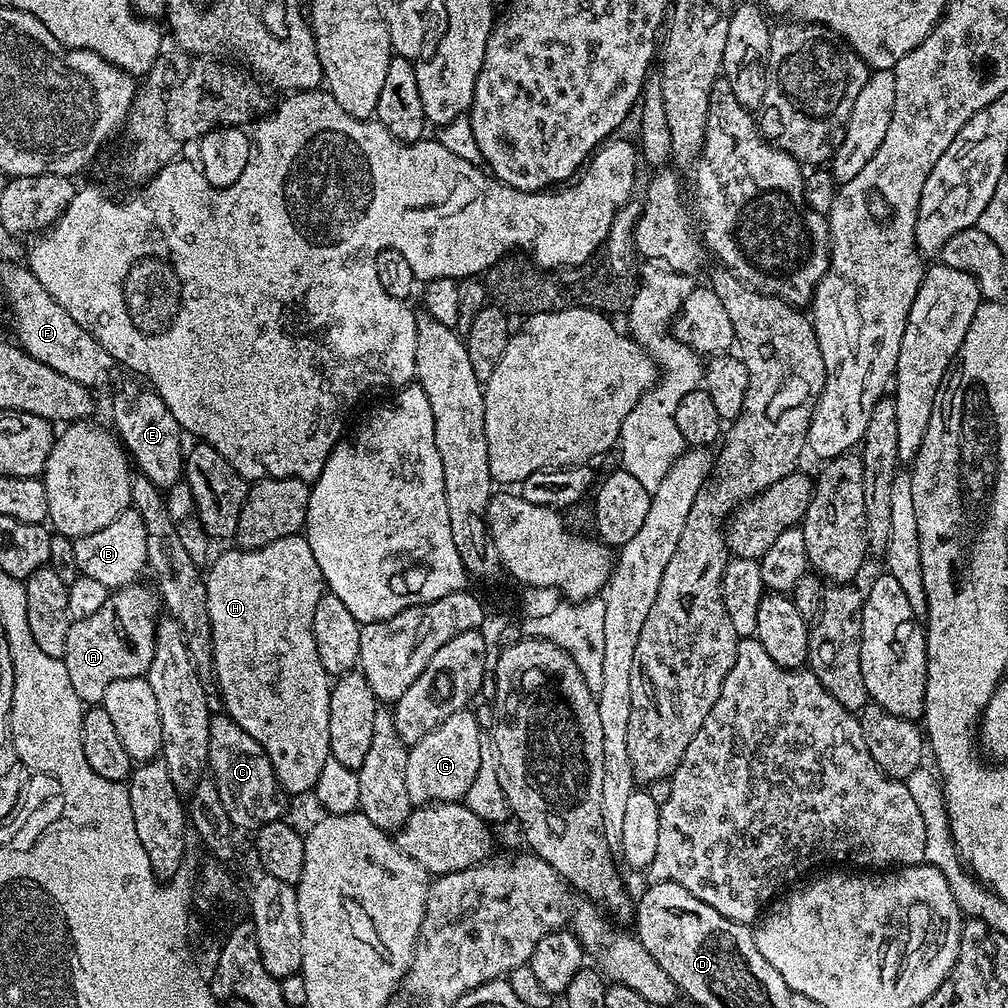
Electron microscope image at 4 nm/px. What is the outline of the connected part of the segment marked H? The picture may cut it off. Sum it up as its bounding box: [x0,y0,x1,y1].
[206,534,330,793]

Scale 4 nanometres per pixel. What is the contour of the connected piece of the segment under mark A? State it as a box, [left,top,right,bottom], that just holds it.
[63,582,162,705]

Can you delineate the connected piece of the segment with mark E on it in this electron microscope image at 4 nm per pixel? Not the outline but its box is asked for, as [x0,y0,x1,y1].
[114,390,185,490]

